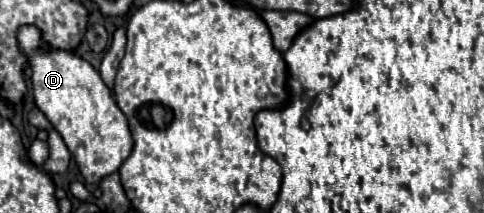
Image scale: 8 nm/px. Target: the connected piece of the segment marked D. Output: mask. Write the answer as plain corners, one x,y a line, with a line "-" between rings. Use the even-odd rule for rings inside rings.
33,24
21,26
17,30
17,44
21,54
27,56
31,68
35,104
63,136
85,180
89,184
97,184
103,176
117,172
133,148
133,138
125,122
125,114
121,114
117,108
99,72
73,52
47,48
41,30

